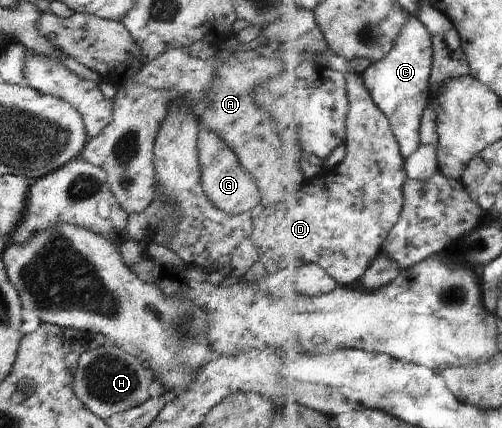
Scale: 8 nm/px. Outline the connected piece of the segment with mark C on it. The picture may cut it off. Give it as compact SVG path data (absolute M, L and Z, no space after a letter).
M411 16L399 37L399 45L363 74L375 103L390 117L395 137L398 137L403 157L407 160L419 151L422 144L423 117L433 96L431 76L434 63L434 37L421 18Z

